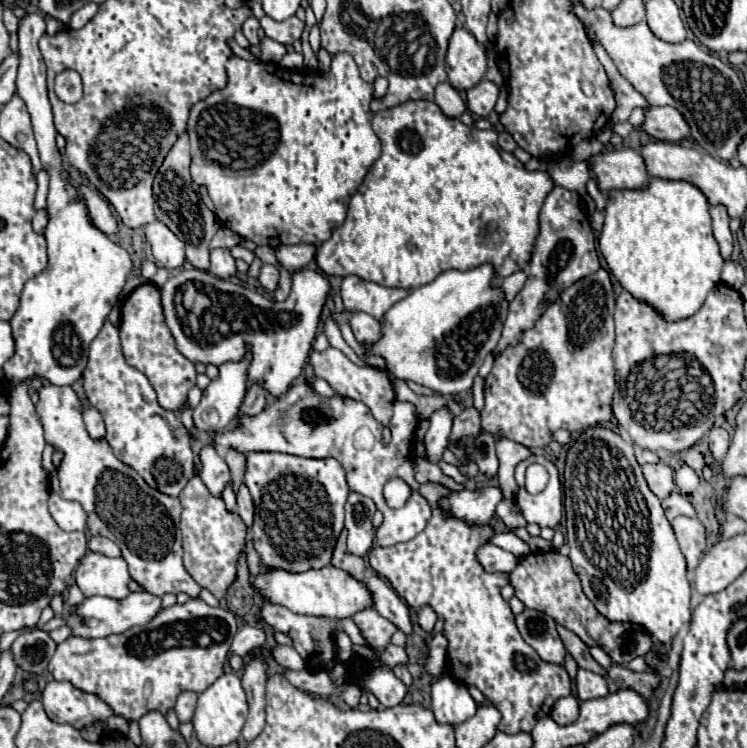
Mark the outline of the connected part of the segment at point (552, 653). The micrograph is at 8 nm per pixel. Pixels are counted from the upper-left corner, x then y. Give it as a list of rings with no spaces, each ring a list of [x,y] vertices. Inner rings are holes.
[[[526,608],[524,612],[516,614],[516,626],[526,644],[530,644],[542,660],[564,664],[566,650],[556,632],[556,622],[550,616]]]

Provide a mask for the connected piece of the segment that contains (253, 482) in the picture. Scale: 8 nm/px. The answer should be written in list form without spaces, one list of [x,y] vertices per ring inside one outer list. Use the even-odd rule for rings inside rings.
[[[248,452],[244,484],[254,500],[252,542],[264,570],[300,574],[330,564],[336,540],[344,528],[344,504],[350,494],[338,460],[298,458],[278,452]]]

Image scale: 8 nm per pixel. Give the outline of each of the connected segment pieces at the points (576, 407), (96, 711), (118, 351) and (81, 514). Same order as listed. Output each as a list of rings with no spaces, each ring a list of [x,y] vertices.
[[[600,268],[598,272],[574,282],[562,290],[558,300],[550,302],[540,314],[536,324],[522,332],[518,344],[508,346],[494,360],[492,372],[484,382],[486,406],[482,408],[482,428],[494,436],[494,440],[514,440],[526,448],[546,448],[552,442],[556,430],[584,432],[590,426],[610,422],[612,396],[616,392],[612,346],[614,346],[614,290],[610,274]]]
[[[50,680],[42,692],[42,704],[50,720],[70,724],[76,730],[88,728],[96,722],[106,722],[114,712],[96,694],[76,688],[72,682]]]
[[[108,320],[90,344],[88,366],[82,382],[90,406],[104,418],[106,442],[114,456],[134,468],[150,488],[168,496],[178,496],[194,474],[194,454],[190,450],[188,432],[174,412],[164,410],[158,404],[148,378],[126,362],[118,330]]]
[[[52,492],[48,508],[50,508],[52,518],[56,520],[56,524],[62,530],[74,532],[74,530],[84,530],[86,528],[86,512],[82,510],[82,506],[78,502],[64,500],[60,494]]]

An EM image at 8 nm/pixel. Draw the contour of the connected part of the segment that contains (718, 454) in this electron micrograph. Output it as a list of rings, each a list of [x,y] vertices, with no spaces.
[[[714,426],[710,432],[708,432],[708,440],[710,440],[710,452],[714,454],[716,460],[722,460],[728,452],[728,446],[730,446],[730,434],[720,428],[720,426]]]

